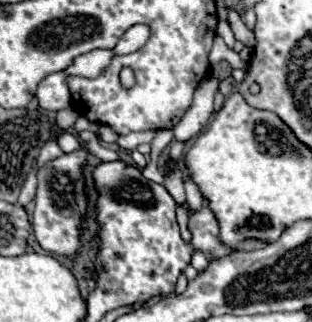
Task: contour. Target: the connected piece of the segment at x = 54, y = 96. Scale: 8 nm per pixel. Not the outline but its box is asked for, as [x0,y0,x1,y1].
[37,73,71,111]

